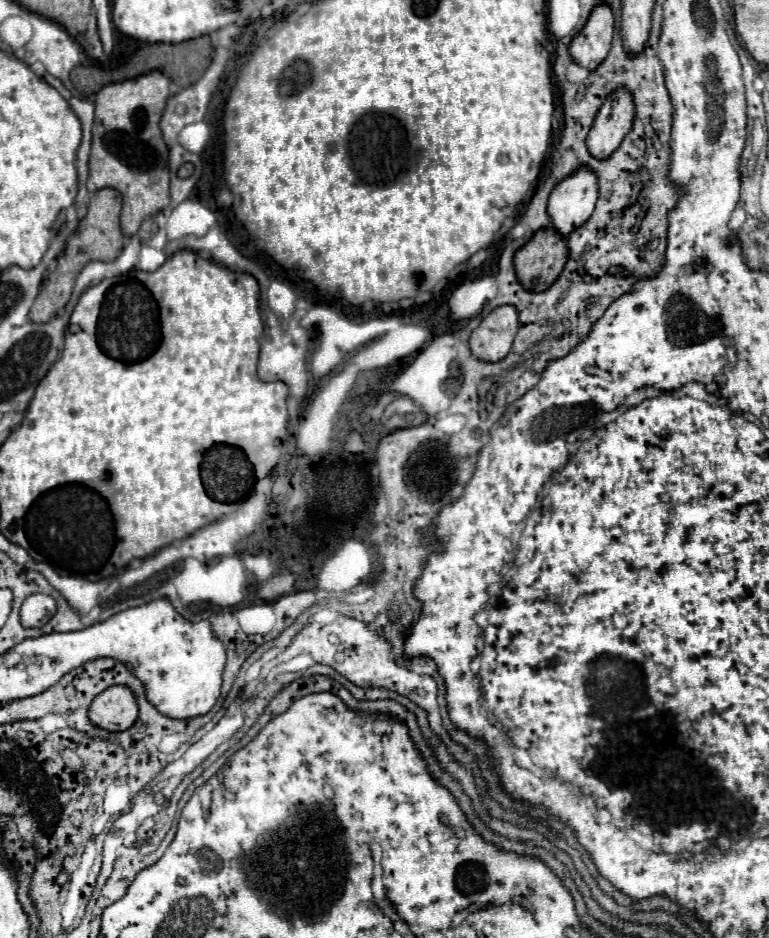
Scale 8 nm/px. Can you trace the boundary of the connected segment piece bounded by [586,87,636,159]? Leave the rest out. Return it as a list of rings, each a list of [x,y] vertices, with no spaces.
[[[618,87],[608,95],[604,105],[600,107],[586,145],[594,157],[608,157],[624,139],[624,135],[632,129],[632,119],[636,115],[636,107],[632,103],[632,93],[626,87]]]

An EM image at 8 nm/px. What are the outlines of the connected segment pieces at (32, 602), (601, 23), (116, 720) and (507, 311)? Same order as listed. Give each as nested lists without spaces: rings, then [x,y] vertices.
[[[30,595],[20,609],[20,621],[24,627],[42,627],[56,613],[56,601],[50,595]]]
[[[598,3],[592,9],[582,31],[570,43],[572,59],[586,69],[596,69],[610,51],[612,31],[614,31],[612,7],[608,7],[608,3]]]
[[[112,685],[108,691],[102,691],[90,705],[88,711],[92,723],[104,727],[108,731],[124,731],[130,729],[136,721],[138,707],[136,697],[130,687]]]
[[[502,305],[496,307],[470,337],[472,353],[482,361],[500,361],[512,349],[514,337],[518,333],[516,307]]]

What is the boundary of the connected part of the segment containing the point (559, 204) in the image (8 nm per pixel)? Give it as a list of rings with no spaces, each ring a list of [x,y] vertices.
[[[580,165],[550,193],[548,215],[560,235],[568,235],[592,215],[598,201],[598,179],[588,165]]]

